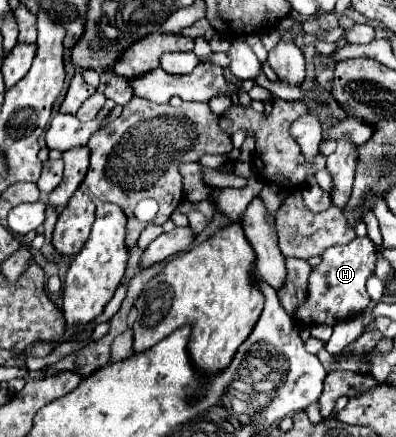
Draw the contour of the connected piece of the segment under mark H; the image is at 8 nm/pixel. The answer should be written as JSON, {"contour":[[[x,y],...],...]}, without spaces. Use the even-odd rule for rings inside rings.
{"contour":[[[356,237],[346,245],[328,247],[320,255],[320,259],[322,261],[312,269],[308,277],[306,299],[294,313],[294,319],[302,325],[336,325],[352,315],[362,313],[370,305],[370,297],[366,293],[366,279],[374,275],[376,249],[368,237]]]}

